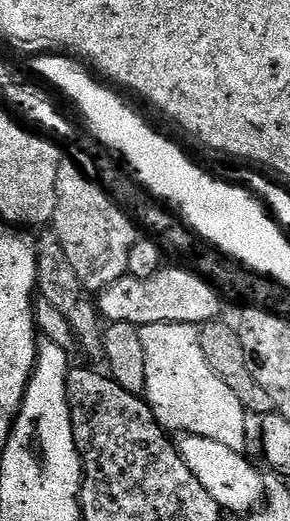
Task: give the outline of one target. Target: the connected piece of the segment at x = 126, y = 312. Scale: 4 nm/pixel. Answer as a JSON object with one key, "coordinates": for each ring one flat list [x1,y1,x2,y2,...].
{"coordinates":[[163,267,148,279,136,279,129,275,121,277,97,294,99,314,110,323,123,321,139,327,156,323,180,323,201,327,215,320,221,314,218,312,223,305,218,290,205,276,185,267,177,268]]}

